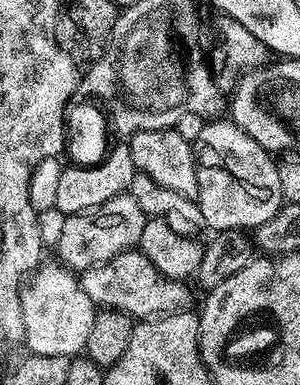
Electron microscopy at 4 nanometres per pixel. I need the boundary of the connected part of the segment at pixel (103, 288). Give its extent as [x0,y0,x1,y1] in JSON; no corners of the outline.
[80,250,194,320]

